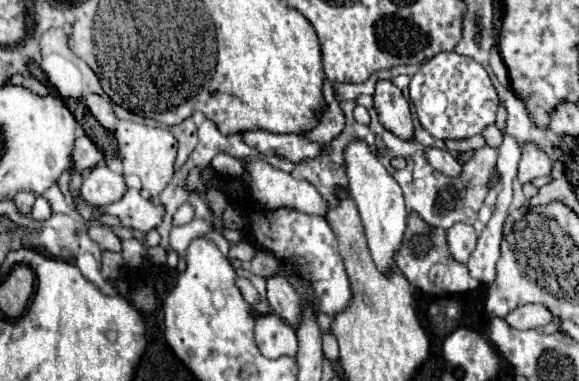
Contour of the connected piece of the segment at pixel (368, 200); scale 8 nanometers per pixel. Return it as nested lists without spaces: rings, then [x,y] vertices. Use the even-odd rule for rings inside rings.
[[[353,138],[347,144],[343,156],[345,156],[345,174],[349,180],[349,192],[357,204],[373,260],[381,272],[387,272],[389,268],[395,266],[393,254],[399,250],[401,240],[403,240],[405,218],[407,218],[403,192],[399,184],[395,182],[395,178],[379,162],[377,154],[371,150],[371,146],[363,138]]]

